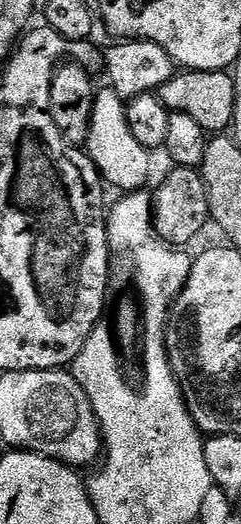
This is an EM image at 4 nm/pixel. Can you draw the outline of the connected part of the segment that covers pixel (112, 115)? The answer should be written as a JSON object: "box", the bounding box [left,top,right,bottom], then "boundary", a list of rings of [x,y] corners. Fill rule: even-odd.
{"box":[87,88,150,192],"boundary":[[[112,88],[104,89],[98,89],[93,100],[93,119],[87,143],[89,159],[97,165],[97,171],[110,187],[118,186],[121,192],[142,189],[149,178],[150,151],[145,150],[135,136],[131,136],[125,115],[126,103]]]}

